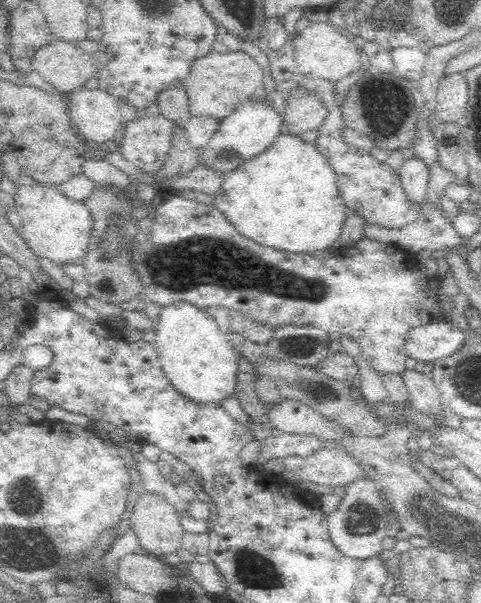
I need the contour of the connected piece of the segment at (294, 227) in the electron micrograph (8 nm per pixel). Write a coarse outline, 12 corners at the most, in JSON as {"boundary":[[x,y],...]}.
{"boundary":[[282,131],[213,206],[247,239],[308,254],[347,213],[327,157]]}

